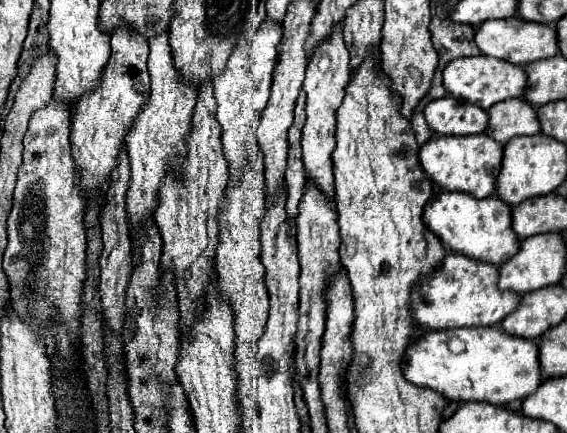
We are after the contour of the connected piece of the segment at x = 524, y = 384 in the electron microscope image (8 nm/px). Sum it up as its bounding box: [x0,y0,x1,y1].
[402,326,544,404]

